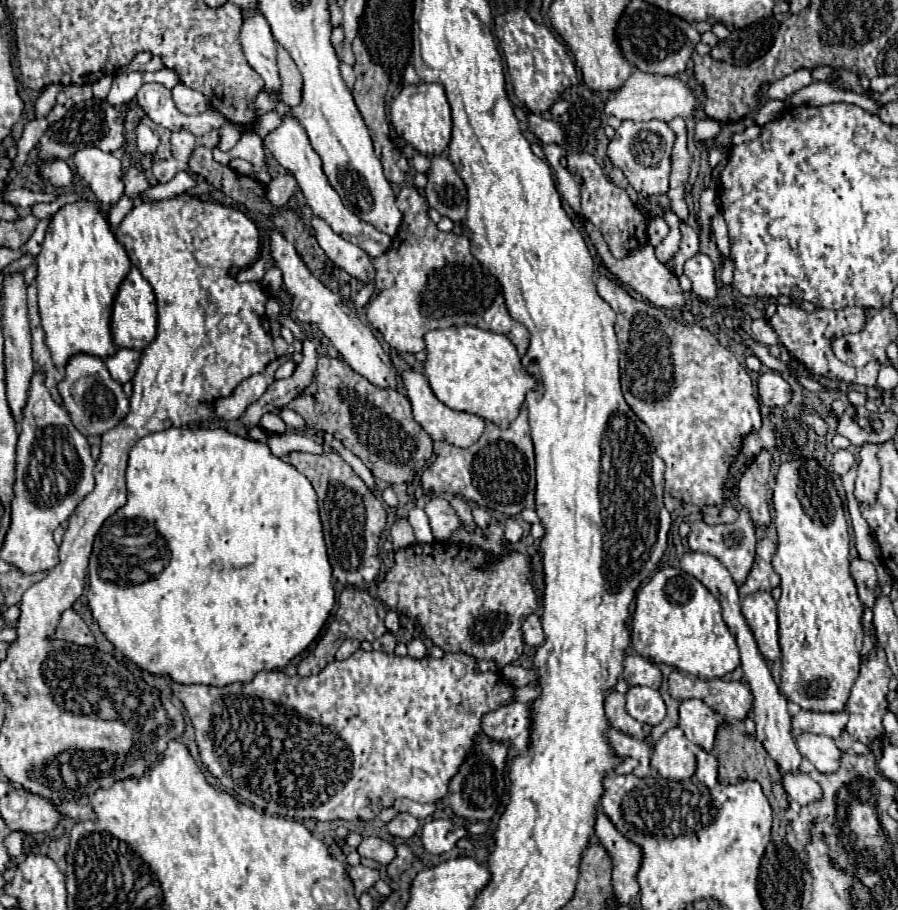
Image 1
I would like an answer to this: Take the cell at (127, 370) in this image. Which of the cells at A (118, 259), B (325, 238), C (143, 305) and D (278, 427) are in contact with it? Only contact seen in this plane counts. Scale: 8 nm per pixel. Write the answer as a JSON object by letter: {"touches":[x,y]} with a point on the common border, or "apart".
{"A":{"touches":[111,354]},"B":"apart","C":{"touches":[129,348]},"D":"apart"}

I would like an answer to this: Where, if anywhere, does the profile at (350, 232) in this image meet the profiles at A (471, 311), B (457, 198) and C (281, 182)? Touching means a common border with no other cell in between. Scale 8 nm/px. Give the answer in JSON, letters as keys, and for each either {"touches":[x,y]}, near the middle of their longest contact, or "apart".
{"A":{"touches":[385,252]},"B":"apart","C":{"touches":[294,177]}}

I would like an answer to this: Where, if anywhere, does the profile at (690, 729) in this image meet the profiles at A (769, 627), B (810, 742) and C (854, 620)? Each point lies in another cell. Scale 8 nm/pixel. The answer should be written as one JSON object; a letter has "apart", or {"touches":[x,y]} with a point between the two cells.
{"A":"apart","B":"apart","C":"apart"}

